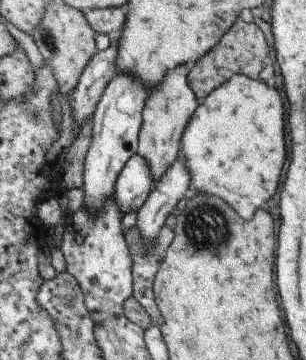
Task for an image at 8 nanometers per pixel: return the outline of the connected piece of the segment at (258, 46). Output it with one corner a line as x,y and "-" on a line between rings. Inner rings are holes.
237,19
233,23
233,27
219,38
219,41
207,52
207,55
200,57
193,63
193,67
187,73
187,85
191,87
196,99
201,101
207,97
210,91
219,87
232,75
243,74
249,79
257,79
265,57
267,57
267,43
265,43
263,33
253,23
245,23
245,21

